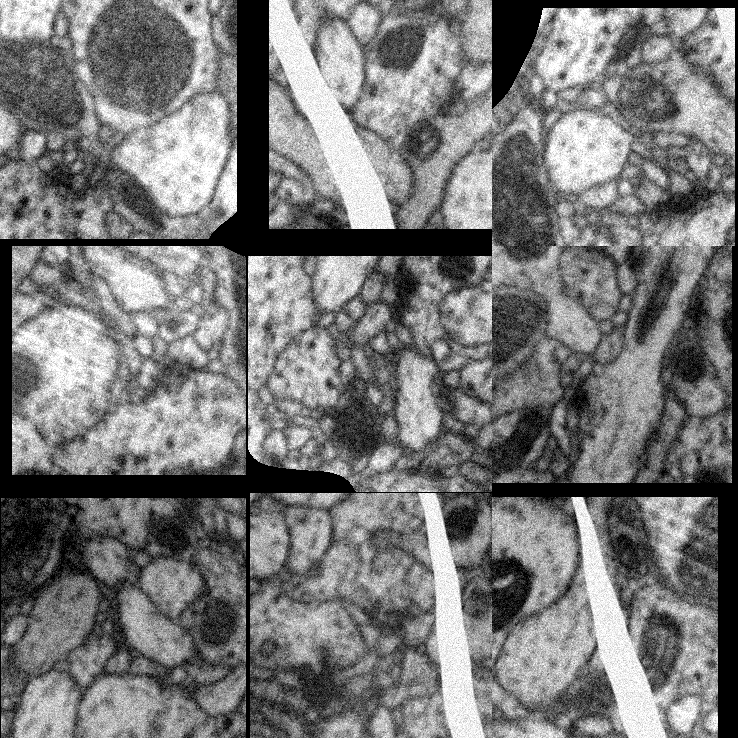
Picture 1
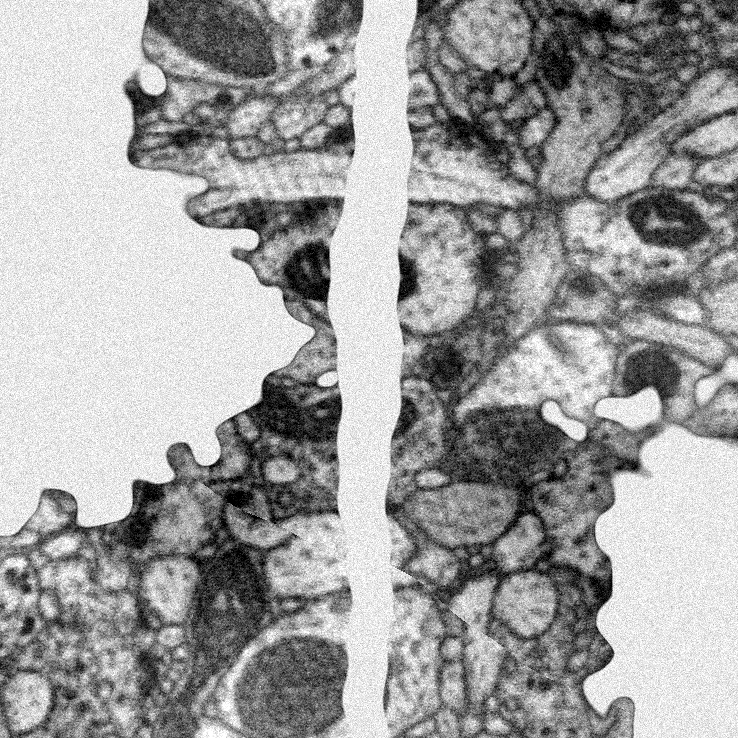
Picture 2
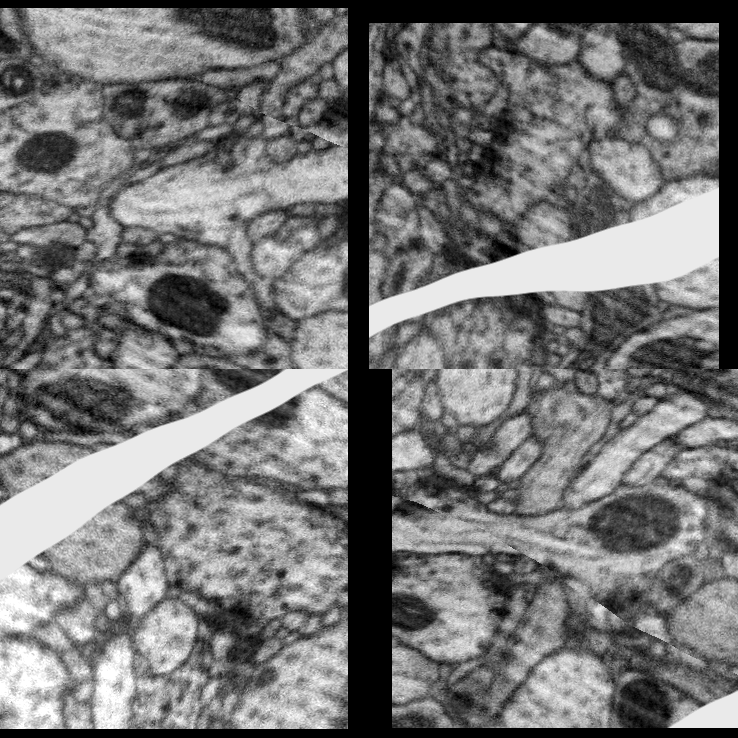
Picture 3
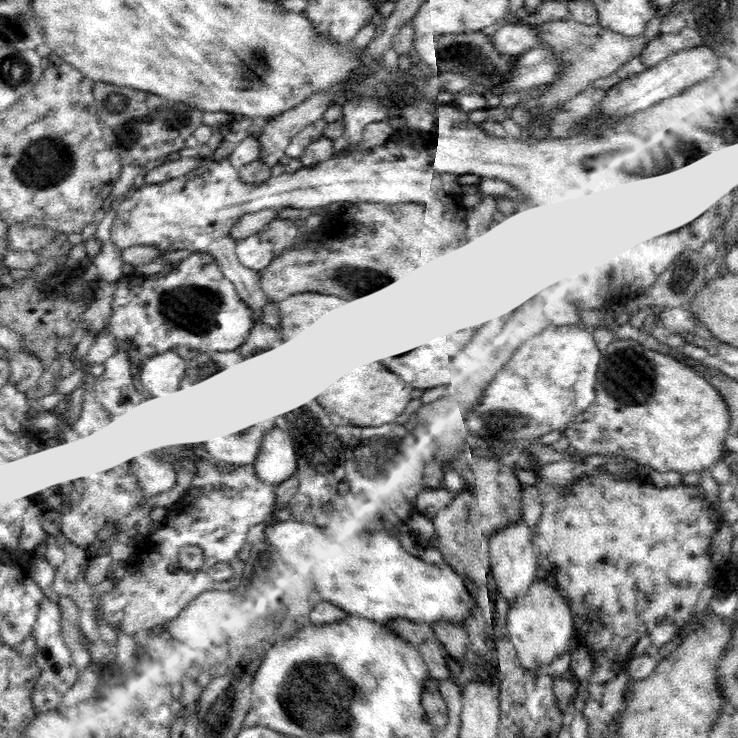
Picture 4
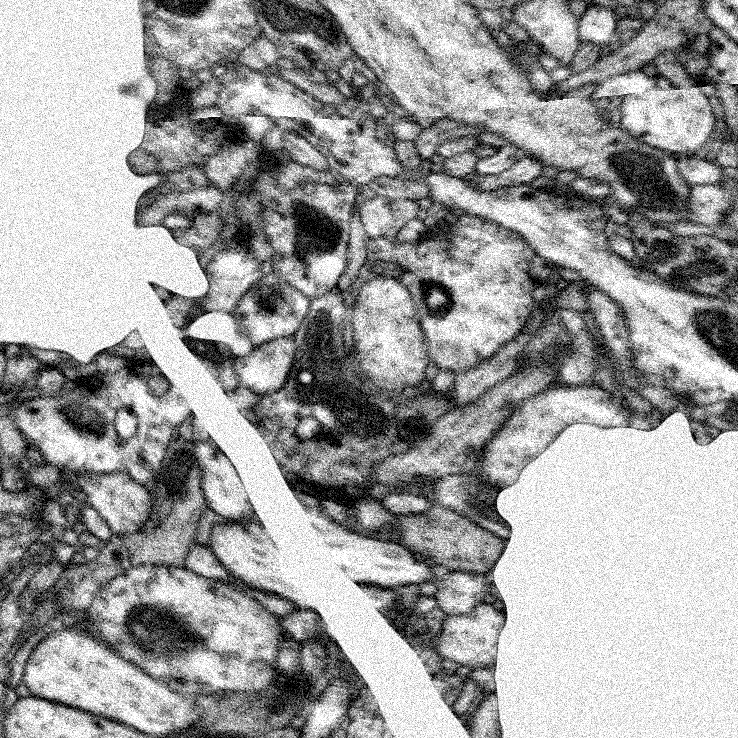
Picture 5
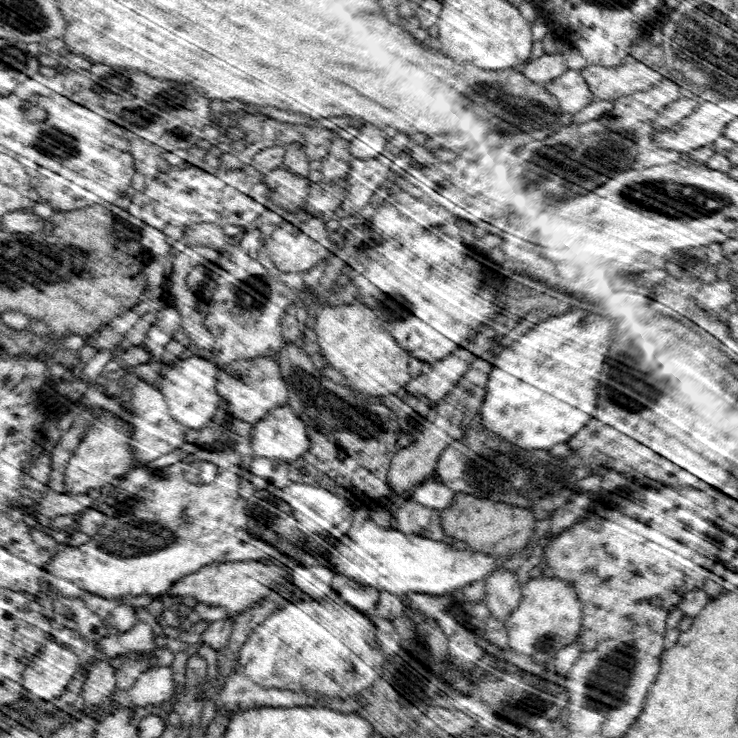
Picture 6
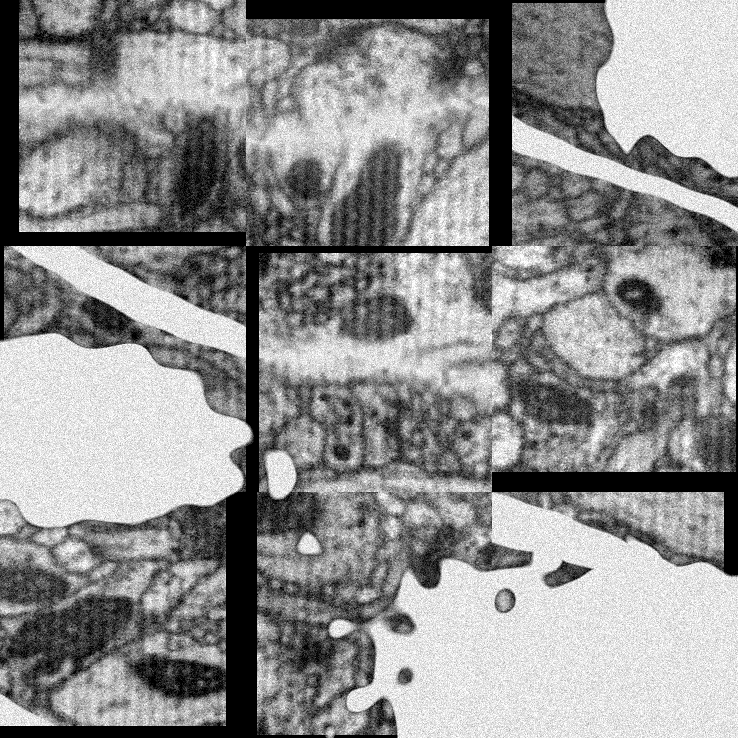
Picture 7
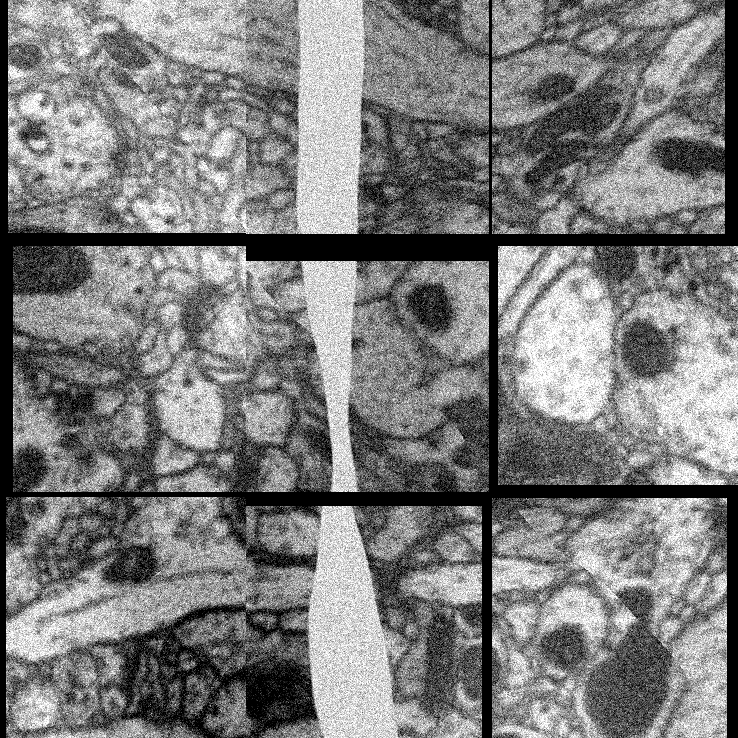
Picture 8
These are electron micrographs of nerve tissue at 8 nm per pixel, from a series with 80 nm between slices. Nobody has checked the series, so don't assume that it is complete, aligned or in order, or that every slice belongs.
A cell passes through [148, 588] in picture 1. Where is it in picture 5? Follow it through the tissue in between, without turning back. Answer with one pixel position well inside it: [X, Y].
[479, 639]

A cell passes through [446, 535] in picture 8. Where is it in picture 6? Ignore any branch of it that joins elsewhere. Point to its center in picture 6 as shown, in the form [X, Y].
[412, 517]

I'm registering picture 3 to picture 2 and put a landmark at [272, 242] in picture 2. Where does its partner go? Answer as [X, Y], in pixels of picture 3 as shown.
[312, 251]

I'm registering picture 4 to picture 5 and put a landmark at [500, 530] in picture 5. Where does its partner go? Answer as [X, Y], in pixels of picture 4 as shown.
[521, 465]

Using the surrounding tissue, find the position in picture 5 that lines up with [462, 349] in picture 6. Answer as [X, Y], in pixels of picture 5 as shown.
[492, 375]

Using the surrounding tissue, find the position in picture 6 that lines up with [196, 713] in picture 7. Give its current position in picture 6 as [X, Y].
[709, 231]

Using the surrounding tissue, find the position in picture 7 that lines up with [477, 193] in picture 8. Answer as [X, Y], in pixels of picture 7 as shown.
[718, 238]

